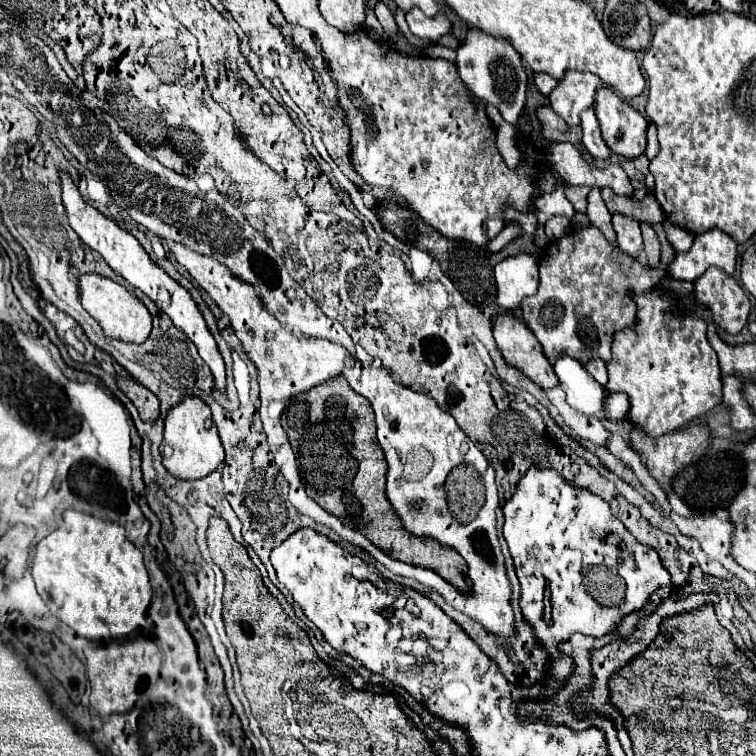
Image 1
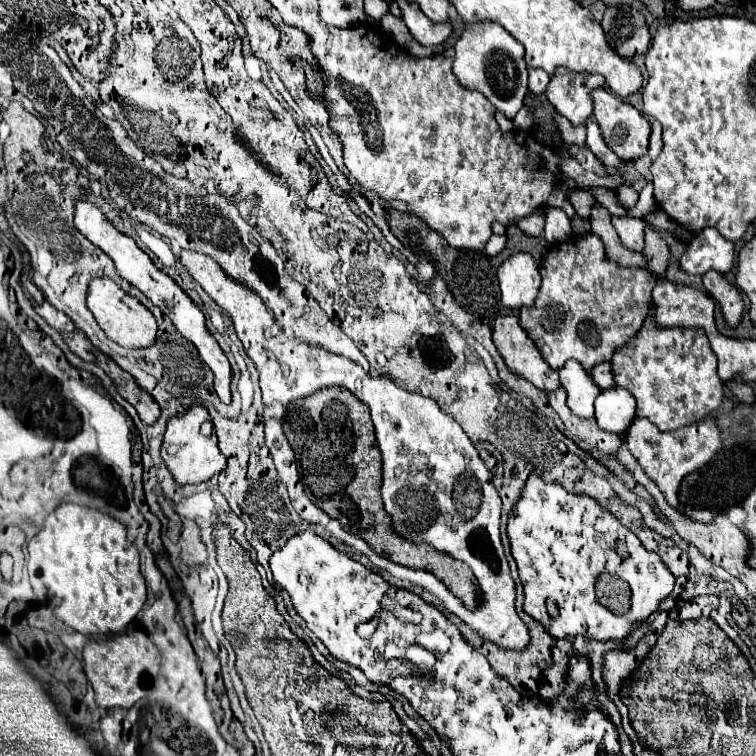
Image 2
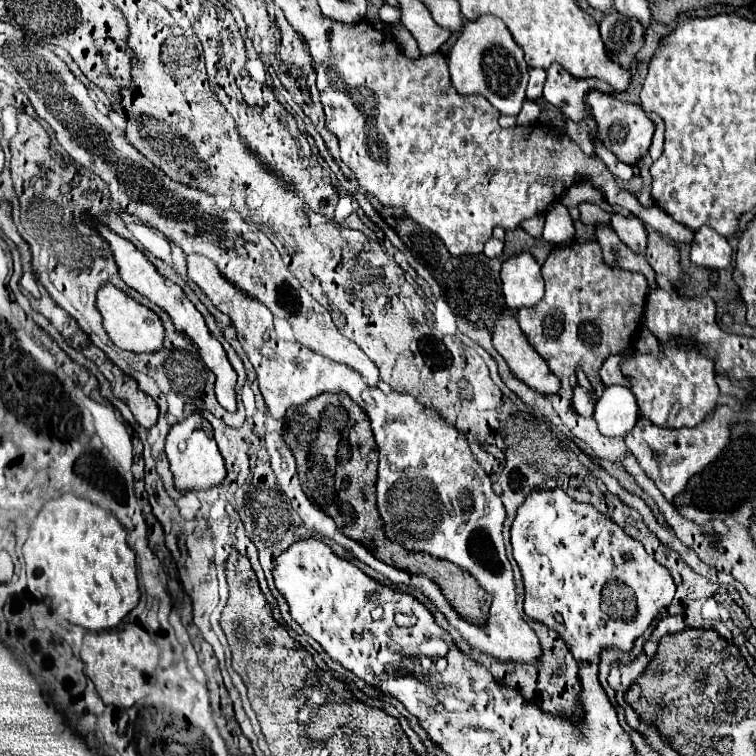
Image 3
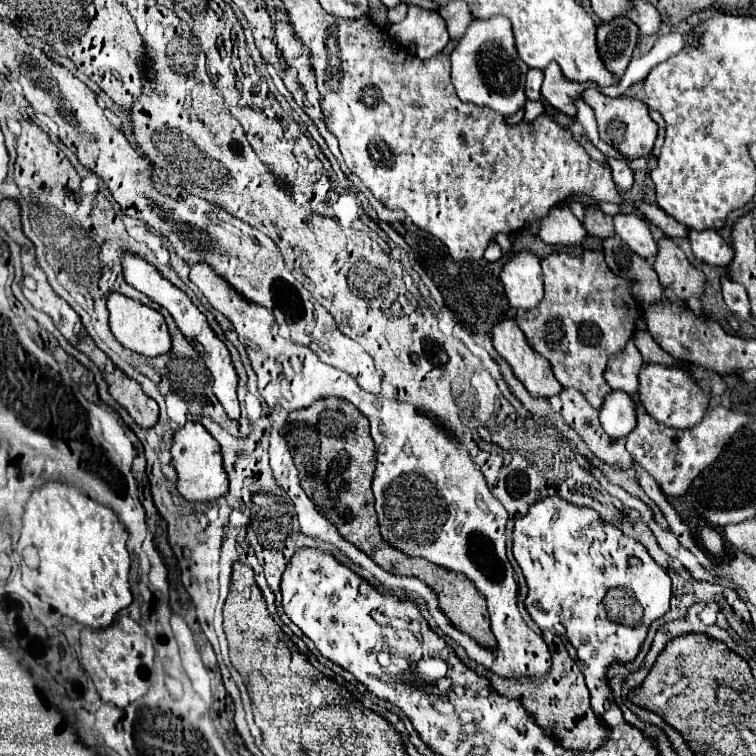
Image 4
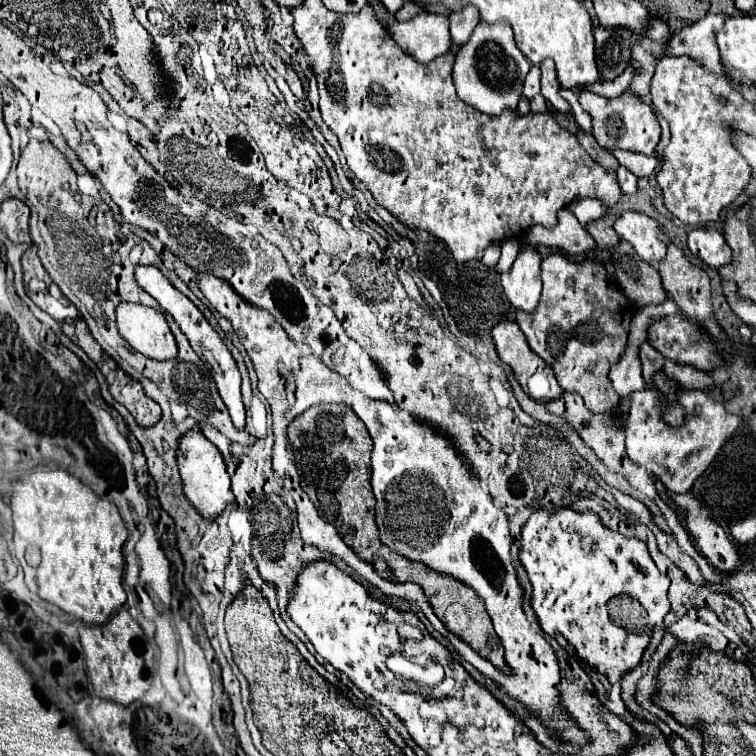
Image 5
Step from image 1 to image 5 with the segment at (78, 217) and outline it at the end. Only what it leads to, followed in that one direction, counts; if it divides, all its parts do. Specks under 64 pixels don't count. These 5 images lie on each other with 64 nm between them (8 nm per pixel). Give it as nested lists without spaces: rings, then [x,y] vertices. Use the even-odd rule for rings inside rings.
[[[138,266],[136,268],[136,280],[138,284],[152,296],[160,302],[162,310],[166,310],[174,320],[176,324],[180,326],[180,330],[184,332],[184,336],[190,340],[192,348],[196,350],[196,354],[202,358],[202,362],[208,366],[214,382],[216,382],[216,388],[230,412],[230,418],[234,422],[234,426],[238,430],[244,430],[246,426],[246,406],[242,402],[242,390],[240,390],[240,372],[238,372],[238,366],[236,366],[236,360],[232,358],[230,350],[224,346],[222,338],[216,334],[216,330],[208,324],[208,320],[204,318],[204,314],[192,304],[192,300],[188,300],[182,292],[178,292],[164,276],[158,268],[148,268],[148,266]]]

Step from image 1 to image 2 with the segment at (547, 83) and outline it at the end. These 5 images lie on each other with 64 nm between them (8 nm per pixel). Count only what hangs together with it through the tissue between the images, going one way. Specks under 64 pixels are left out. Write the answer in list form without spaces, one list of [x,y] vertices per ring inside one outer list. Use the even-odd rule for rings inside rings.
[[[530,68],[530,84],[528,84],[528,90],[532,94],[542,94],[548,86],[548,80],[550,80],[550,74],[540,70],[540,68]]]

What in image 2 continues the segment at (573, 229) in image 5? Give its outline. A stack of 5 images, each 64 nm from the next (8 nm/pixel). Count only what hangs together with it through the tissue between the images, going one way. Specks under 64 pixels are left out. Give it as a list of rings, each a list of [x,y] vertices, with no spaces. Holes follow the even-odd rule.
[[[548,208],[546,210],[544,236],[552,244],[560,244],[560,242],[564,242],[564,240],[568,240],[572,236],[570,218],[566,216],[566,212],[562,208]]]

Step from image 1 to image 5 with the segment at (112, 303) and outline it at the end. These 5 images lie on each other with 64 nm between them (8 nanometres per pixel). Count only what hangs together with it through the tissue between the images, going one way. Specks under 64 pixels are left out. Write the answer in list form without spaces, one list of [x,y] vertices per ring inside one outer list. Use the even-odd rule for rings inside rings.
[[[120,304],[116,310],[118,330],[136,352],[152,360],[174,360],[178,356],[176,338],[162,312],[140,304]]]

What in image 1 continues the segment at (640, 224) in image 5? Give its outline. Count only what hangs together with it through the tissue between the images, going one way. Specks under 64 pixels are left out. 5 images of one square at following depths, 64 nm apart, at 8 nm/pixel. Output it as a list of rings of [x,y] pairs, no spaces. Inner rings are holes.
[[[614,214],[612,216],[612,224],[618,236],[618,246],[622,252],[626,252],[628,256],[636,258],[642,250],[642,232],[640,232],[640,222],[628,216],[620,216]]]

